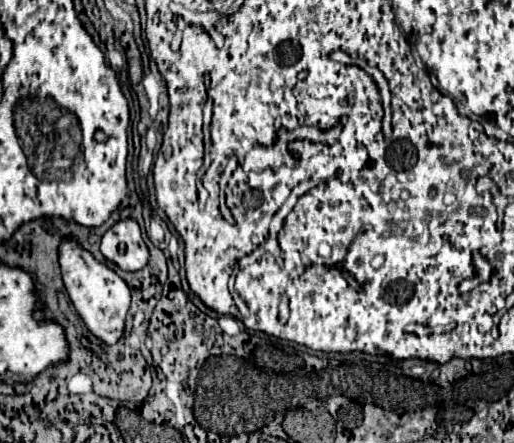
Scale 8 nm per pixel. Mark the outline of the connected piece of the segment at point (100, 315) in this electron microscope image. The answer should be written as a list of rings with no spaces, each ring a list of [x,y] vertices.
[[[69,236],[61,240],[59,264],[61,264],[61,274],[63,274],[65,288],[69,292],[69,298],[73,306],[77,308],[77,312],[81,314],[81,318],[85,320],[87,328],[105,344],[117,342],[123,334],[123,324],[125,324],[125,316],[127,316],[129,300],[131,300],[127,284],[111,268],[97,262],[91,252],[83,250],[77,244],[77,240]]]

